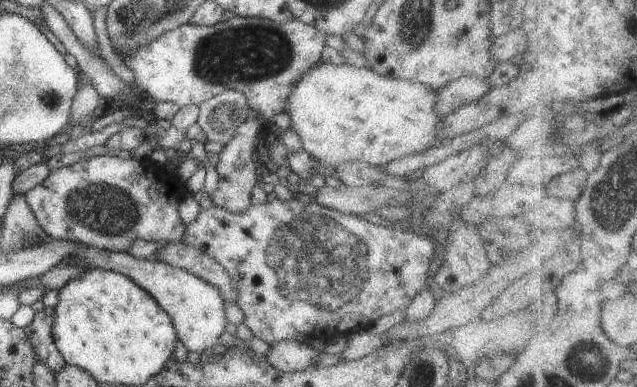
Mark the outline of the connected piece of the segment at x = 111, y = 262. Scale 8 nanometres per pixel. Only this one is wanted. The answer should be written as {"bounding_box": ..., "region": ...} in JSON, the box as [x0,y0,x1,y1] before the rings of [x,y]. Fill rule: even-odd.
{"bounding_box":[67,246,231,358],"region":[[[80,246],[67,261],[77,257],[87,268],[99,268],[114,271],[129,277],[143,290],[146,290],[159,306],[171,317],[177,338],[189,352],[195,352],[204,358],[205,351],[219,345],[219,337],[227,332],[227,323],[231,320],[225,314],[226,302],[221,291],[203,279],[180,268],[172,267],[156,259],[137,259],[123,252],[109,252],[97,247]]]}

